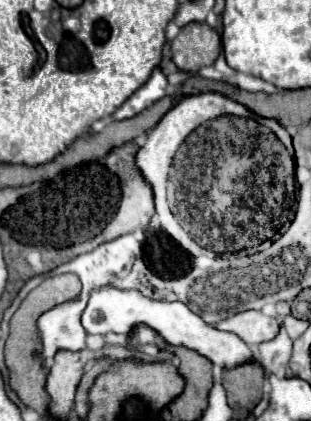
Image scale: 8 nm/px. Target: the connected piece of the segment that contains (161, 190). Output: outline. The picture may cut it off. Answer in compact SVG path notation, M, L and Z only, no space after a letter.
M200 93L194 97L182 97L182 101L178 101L178 105L174 109L170 109L160 123L148 133L146 143L138 149L136 153L136 167L142 173L144 181L152 187L154 193L154 201L156 208L156 216L159 219L160 227L169 236L171 236L183 249L194 249L194 245L198 245L191 239L190 235L182 229L180 221L174 217L172 209L170 209L170 201L168 201L168 181L167 173L170 169L170 161L178 149L178 145L202 123L206 123L208 119L220 117L220 115L238 115L238 117L250 117L250 111L244 105L238 105L236 101L230 101L228 97L222 97L218 93Z

